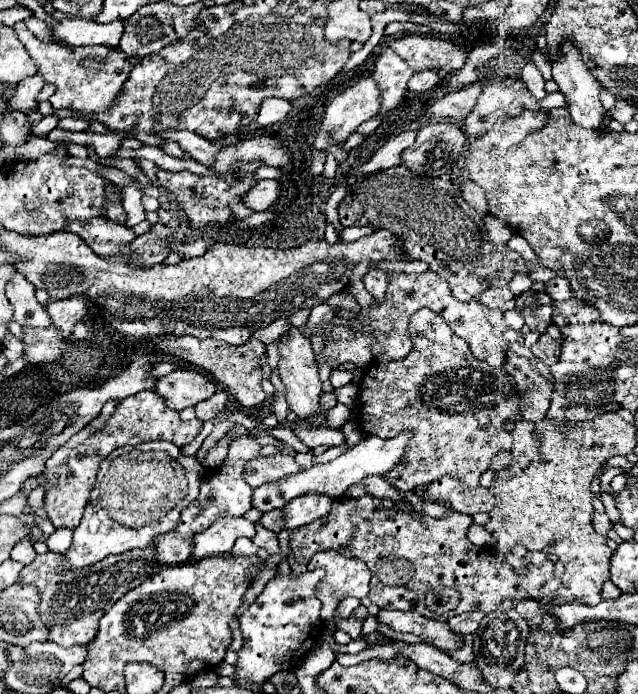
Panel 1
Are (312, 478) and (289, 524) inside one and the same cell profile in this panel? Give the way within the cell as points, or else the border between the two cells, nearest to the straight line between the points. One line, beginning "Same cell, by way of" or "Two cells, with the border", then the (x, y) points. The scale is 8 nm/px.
Two cells, with the border (283, 509), (288, 502), (305, 495), (313, 495), (313, 493), (331, 496), (333, 499)

